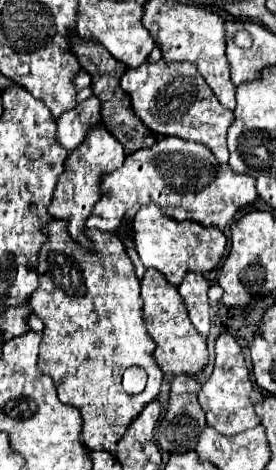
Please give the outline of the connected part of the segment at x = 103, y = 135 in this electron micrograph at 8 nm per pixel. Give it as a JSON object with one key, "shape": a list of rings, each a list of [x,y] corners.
{"shape":[[[97,124],[93,126],[93,130],[89,130],[89,134],[85,136],[85,140],[81,142],[81,146],[77,146],[65,160],[65,172],[59,178],[57,190],[53,194],[53,200],[49,204],[49,214],[53,218],[61,218],[67,220],[67,230],[69,234],[81,242],[81,246],[89,248],[91,244],[87,242],[85,236],[85,220],[89,218],[93,206],[97,204],[97,200],[101,198],[101,190],[99,190],[99,180],[103,174],[117,170],[125,160],[123,154],[123,146],[119,144],[117,138],[113,138],[113,134],[109,134],[109,130],[105,128],[105,124]]]}

